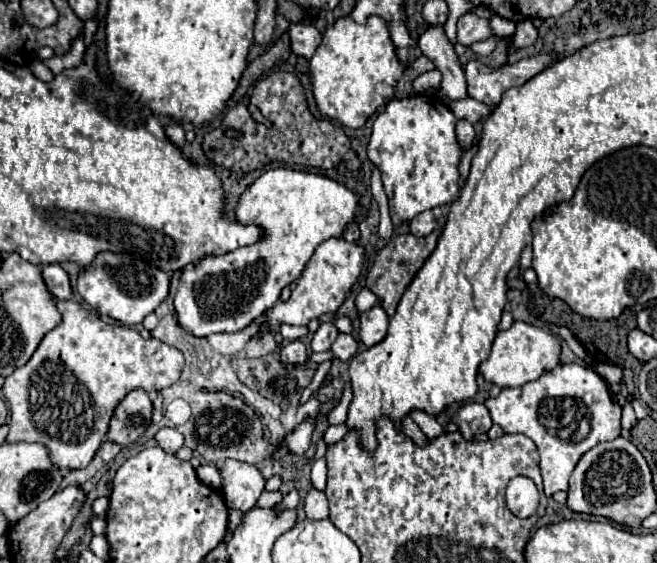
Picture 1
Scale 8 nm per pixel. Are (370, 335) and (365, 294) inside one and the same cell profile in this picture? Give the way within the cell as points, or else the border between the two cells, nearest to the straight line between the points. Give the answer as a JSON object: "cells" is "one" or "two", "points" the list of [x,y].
{"cells":"two","points":[[359,314],[364,313],[364,311],[369,311],[372,307],[381,304]]}

